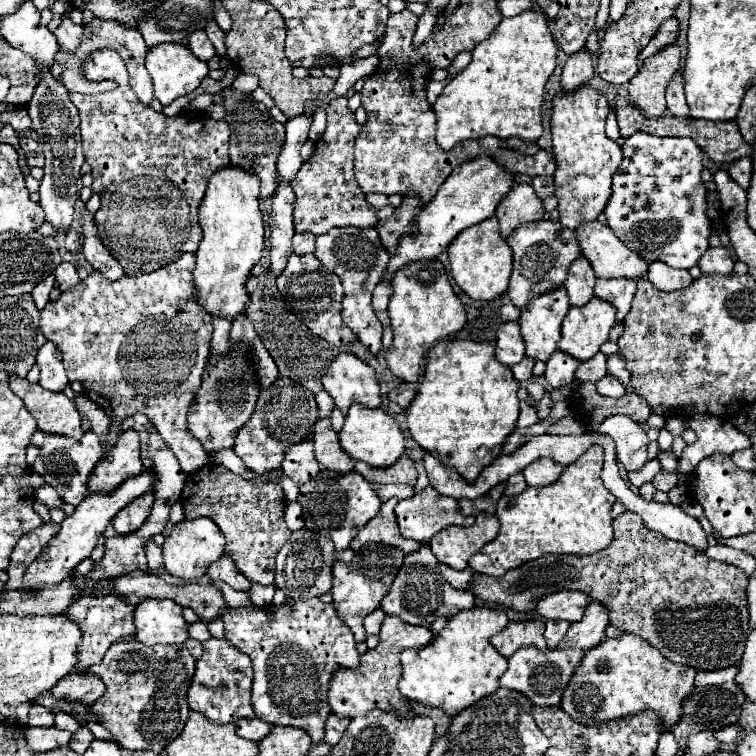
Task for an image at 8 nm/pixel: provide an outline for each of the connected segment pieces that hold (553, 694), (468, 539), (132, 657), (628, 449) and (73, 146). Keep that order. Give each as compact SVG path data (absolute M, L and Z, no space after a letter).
M523 647L511 655L509 669L499 679L499 685L507 687L511 691L523 693L527 699L531 699L533 705L555 707L561 703L561 695L563 695L569 679L573 677L573 669L581 663L581 657L583 657L583 651L579 651L579 649L539 651L535 647Z
M479 513L475 517L475 525L471 527L447 527L439 531L431 541L431 549L435 557L457 571L467 567L471 555L479 553L479 549L493 541L499 533L499 519L489 513Z
M133 637L131 641L119 641L115 645L111 645L111 649L103 657L101 665L93 665L89 671L93 671L97 677L101 677L106 686L103 697L90 705L89 709L99 717L100 724L112 733L123 749L163 753L165 747L175 737L179 737L179 733L183 731L183 727L189 719L189 707L187 707L185 695L187 695L187 689L189 689L193 673L195 673L195 659L191 657L191 653L187 651L185 645L147 647Z
M611 415L599 425L599 429L595 429L595 433L609 435L615 441L617 459L627 471L639 471L647 463L647 433L639 423L631 421L631 417Z
M51 73L41 75L27 111L33 119L33 131L39 135L39 141L43 141L43 153L45 153L45 167L43 167L45 175L39 187L41 195L39 203L45 211L45 221L51 223L57 231L65 233L73 221L77 185L81 179L81 165L85 163L79 133L79 113L77 107L69 101L69 93L63 87L61 79L53 79Z

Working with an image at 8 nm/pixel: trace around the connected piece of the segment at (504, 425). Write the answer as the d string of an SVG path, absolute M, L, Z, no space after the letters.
M439 341L427 355L423 383L405 411L409 433L443 465L475 481L481 469L501 455L507 435L517 425L517 389L511 367L495 359L491 343Z

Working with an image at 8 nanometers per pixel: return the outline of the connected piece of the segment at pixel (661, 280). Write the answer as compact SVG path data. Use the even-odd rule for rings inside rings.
M653 261L649 265L649 273L647 273L647 279L651 279L651 283L661 289L661 291L677 291L677 289L685 289L693 283L689 271L685 269L675 269L675 267L669 267L669 265L663 265L661 261Z

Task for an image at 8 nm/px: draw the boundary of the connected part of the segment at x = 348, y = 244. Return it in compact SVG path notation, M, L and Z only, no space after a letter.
M335 227L317 237L315 257L327 265L333 273L341 277L345 297L343 297L343 323L359 337L359 341L375 355L381 349L381 323L375 317L371 307L371 295L375 285L383 279L387 263L391 255L381 245L377 231L371 229L355 229L355 227Z

